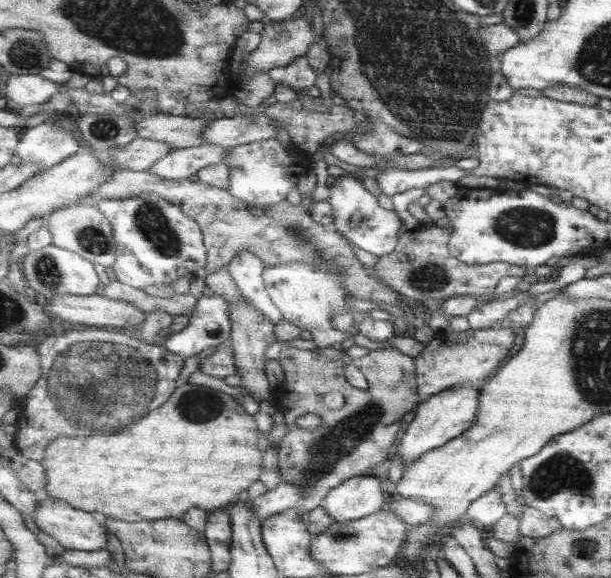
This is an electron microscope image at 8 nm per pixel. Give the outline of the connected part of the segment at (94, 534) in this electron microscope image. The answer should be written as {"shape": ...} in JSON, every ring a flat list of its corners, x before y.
{"shape":[[42,496,42,502,38,504,36,514,32,516,34,524,38,526,40,532,52,536,62,548,66,550,84,550,84,552,96,552,96,550,106,550,108,548,108,536,106,536,106,526,98,522,98,518,86,510,78,510,76,506,70,506,68,502,54,500,50,496]]}

